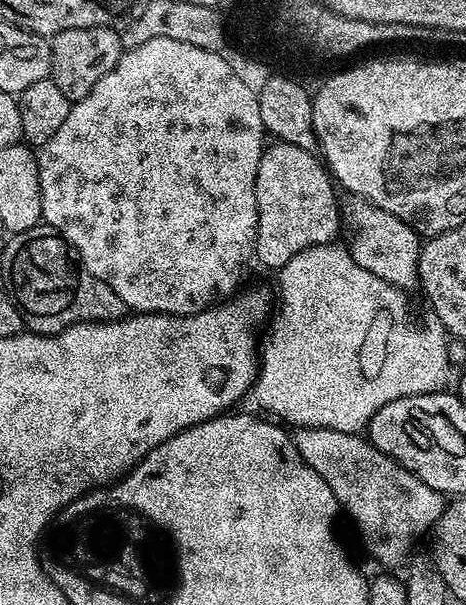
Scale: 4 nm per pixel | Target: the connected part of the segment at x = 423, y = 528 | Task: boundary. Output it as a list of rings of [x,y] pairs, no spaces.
[[[301,427],[295,432],[294,442],[302,461],[330,485],[330,493],[334,493],[339,510],[344,511],[356,522],[360,530],[360,539],[364,547],[381,563],[381,568],[396,569],[400,562],[412,551],[419,535],[424,535],[435,528],[446,506],[445,496],[430,489],[426,481],[414,477],[398,461],[394,461],[386,453],[382,453],[374,444],[369,443],[363,434],[338,429],[322,429],[321,427]]]

